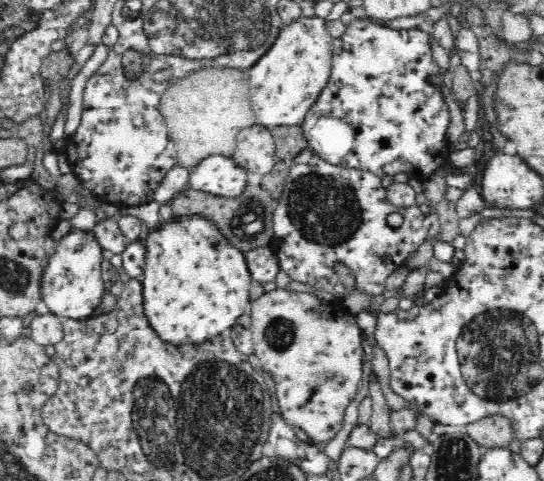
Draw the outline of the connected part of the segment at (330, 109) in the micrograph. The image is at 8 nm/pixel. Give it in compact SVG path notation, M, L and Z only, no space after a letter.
M368 16L347 26L345 33L333 41L330 80L301 125L307 147L333 165L365 169L380 178L394 175L425 179L443 167L450 154L446 137L450 115L442 89L433 83L439 67L431 52L431 40L429 33L419 28L397 31L377 25Z

